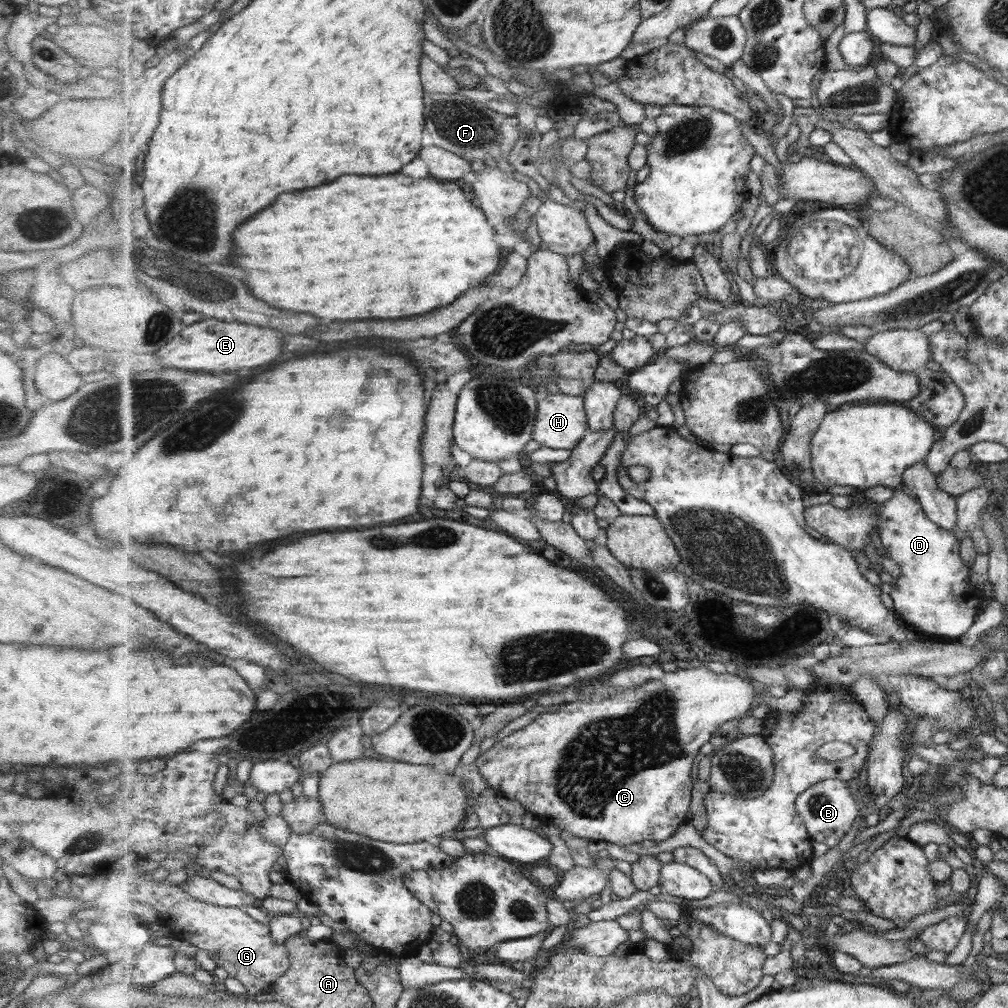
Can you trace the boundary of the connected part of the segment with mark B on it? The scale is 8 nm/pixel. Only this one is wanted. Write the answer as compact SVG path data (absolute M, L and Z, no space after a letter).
M823 779L814 784L799 795L796 808L806 821L811 838L830 847L837 846L839 840L852 830L857 817L863 811L860 800L851 794L847 781L839 779Z

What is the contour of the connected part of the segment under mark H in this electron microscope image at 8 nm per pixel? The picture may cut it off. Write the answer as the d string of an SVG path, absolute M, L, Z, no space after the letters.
M560 392L538 402L534 440L541 446L573 452L589 432L583 397Z

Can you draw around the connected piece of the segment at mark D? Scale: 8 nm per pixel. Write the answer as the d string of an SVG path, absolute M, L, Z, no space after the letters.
M899 488L891 500L876 506L876 515L883 547L902 570L902 575L896 579L897 588L889 593L894 611L920 636L965 636L973 628L977 615L985 610L986 596L982 589L969 583L969 567L963 564L959 556L965 548L964 543L955 532L931 520L919 499Z

